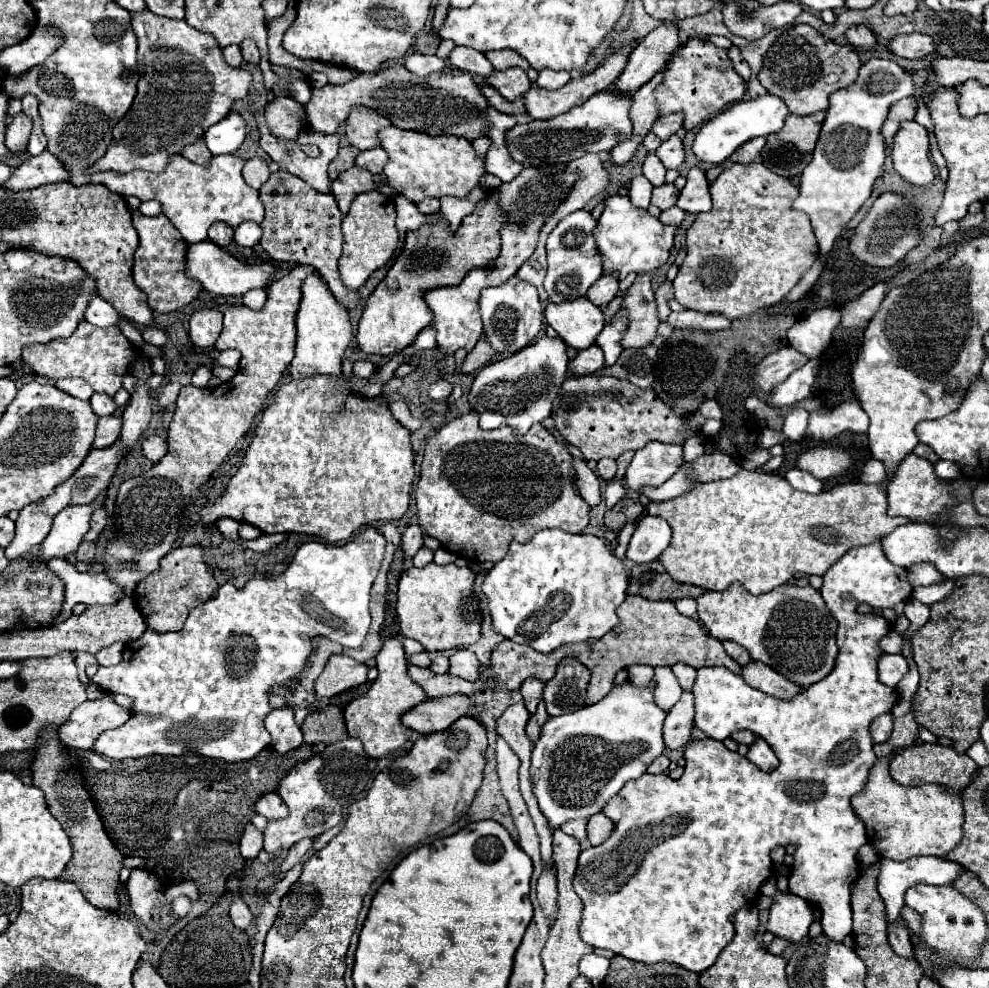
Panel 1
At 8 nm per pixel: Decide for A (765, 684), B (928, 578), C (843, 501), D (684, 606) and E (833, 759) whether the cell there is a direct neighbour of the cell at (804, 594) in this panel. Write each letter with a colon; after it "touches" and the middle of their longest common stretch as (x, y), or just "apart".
A: touches (777, 672)
B: apart
C: touches (748, 590)
D: touches (696, 607)
E: touches (835, 640)

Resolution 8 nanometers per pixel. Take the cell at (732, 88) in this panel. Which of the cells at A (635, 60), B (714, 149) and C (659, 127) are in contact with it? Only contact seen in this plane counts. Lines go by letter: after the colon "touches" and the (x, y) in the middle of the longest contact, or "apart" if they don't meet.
A: touches (673, 52)
B: touches (720, 112)
C: touches (676, 112)

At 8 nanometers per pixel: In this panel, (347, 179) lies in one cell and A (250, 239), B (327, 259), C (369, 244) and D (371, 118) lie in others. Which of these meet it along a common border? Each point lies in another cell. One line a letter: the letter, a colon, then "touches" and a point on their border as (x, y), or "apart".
A: apart
B: touches (337, 203)
C: touches (356, 196)
D: apart

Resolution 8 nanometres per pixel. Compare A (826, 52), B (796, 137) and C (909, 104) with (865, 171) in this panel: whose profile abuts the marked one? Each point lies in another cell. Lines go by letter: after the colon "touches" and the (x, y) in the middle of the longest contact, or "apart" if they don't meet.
A: touches (843, 88)
B: touches (819, 132)
C: touches (885, 119)

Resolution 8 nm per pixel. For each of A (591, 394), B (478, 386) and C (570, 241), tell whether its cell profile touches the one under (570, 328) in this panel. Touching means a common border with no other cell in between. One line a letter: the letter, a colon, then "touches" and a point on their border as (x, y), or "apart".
A: apart
B: touches (563, 340)
C: touches (567, 300)

